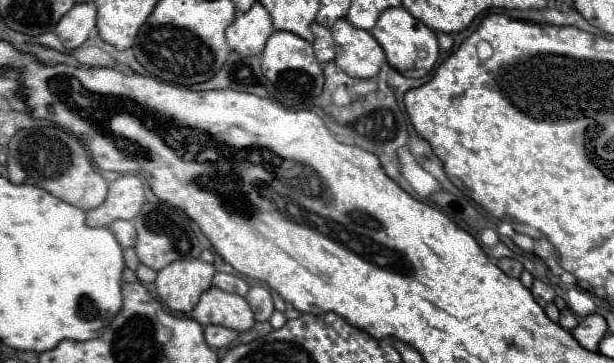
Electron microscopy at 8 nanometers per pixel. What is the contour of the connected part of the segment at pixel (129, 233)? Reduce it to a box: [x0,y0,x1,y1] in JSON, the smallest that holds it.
[109,221,135,249]

